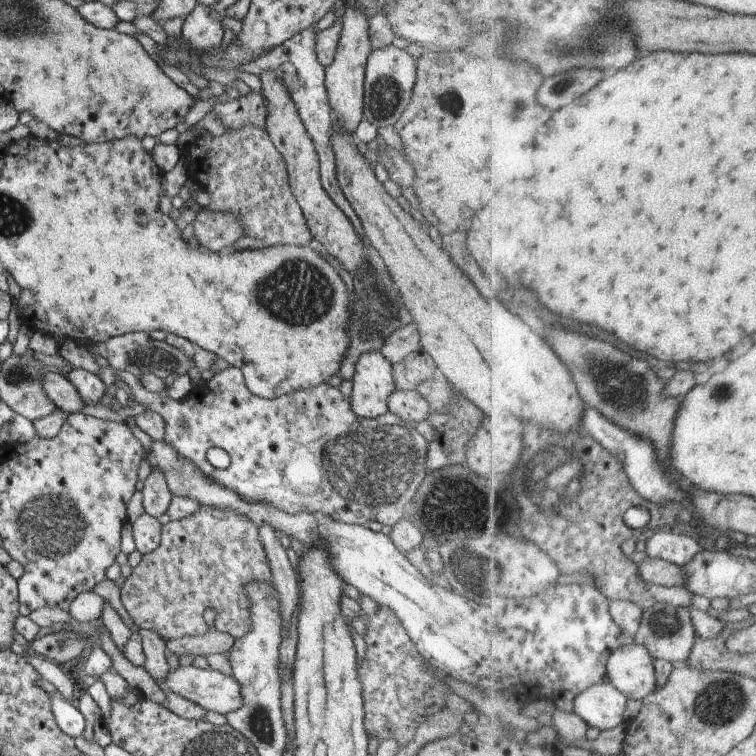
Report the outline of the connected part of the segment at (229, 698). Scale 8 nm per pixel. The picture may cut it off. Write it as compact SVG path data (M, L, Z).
M187 665L170 668L164 674L162 681L157 681L157 685L164 693L172 692L177 696L183 697L193 702L203 710L216 712L226 715L229 711L234 711L241 706L242 698L240 697L240 688L238 682L233 677L227 677L219 671L209 669L203 670L195 666Z

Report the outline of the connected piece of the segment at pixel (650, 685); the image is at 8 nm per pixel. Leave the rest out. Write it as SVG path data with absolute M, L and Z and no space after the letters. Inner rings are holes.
M623 645L608 660L609 682L628 698L646 699L659 690L654 659L645 645Z

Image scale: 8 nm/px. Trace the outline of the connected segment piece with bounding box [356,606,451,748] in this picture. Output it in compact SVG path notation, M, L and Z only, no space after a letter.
M377 606L376 611L367 616L365 634L361 637L365 644L365 654L362 660L358 660L356 671L361 685L365 732L369 736L375 736L377 742L395 740L401 748L414 737L416 728L422 721L427 720L433 713L445 709L442 698L451 689L431 673L393 611Z

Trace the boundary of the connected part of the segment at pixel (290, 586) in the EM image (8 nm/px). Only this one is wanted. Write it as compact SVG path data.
M261 525L258 529L258 538L262 543L262 547L266 556L267 566L270 568L271 582L278 592L278 599L280 600L280 623L282 624L282 634L280 640L284 635L285 626L289 619L291 612L293 612L297 598L297 586L293 568L285 555L285 550L279 545L279 541L275 540L275 532L269 525Z

